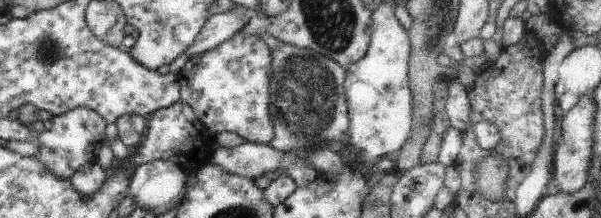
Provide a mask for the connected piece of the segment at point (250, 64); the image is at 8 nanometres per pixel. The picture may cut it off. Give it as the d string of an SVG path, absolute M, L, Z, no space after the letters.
M234 35L229 38L226 42L219 44L216 48L211 48L209 51L203 52L199 55L192 55L187 62L184 64L183 69L181 69L177 74L177 82L181 88L181 100L187 102L194 110L194 114L198 117L203 125L210 129L214 134L224 132L234 132L238 136L242 136L250 143L264 143L269 144L269 142L275 137L274 123L272 122L272 117L270 116L270 75L271 75L271 64L273 61L273 56L271 55L271 50L268 45L264 43L258 35Z

